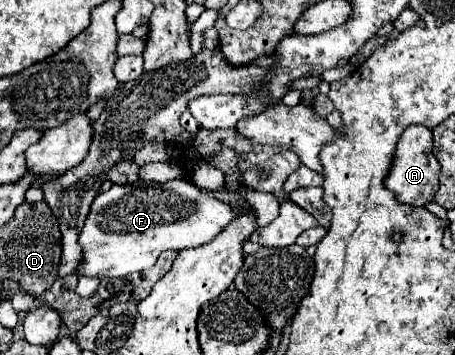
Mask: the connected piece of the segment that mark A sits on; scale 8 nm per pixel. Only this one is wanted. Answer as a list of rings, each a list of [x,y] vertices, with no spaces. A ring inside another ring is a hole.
[[[421,125],[407,127],[405,133],[399,137],[391,169],[389,169],[387,177],[385,177],[385,187],[389,191],[393,191],[397,201],[403,203],[403,205],[423,207],[437,193],[437,187],[439,187],[439,163],[437,163],[437,159],[433,159],[433,153],[431,153],[431,147],[433,147],[431,137],[433,137],[431,129],[421,127]]]

